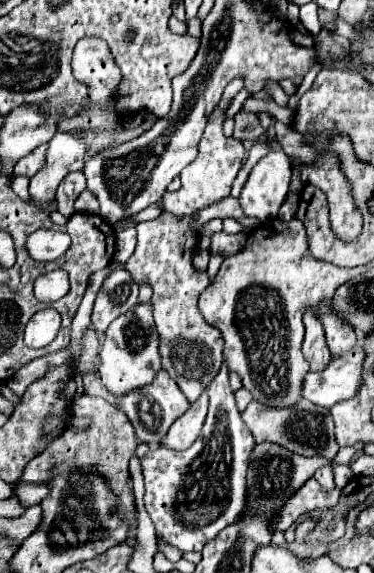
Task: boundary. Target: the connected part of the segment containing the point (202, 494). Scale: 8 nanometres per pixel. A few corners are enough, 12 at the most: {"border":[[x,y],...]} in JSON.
{"border":[[228,366],[184,452],[140,458],[162,540],[200,552],[246,512],[256,446]]}

